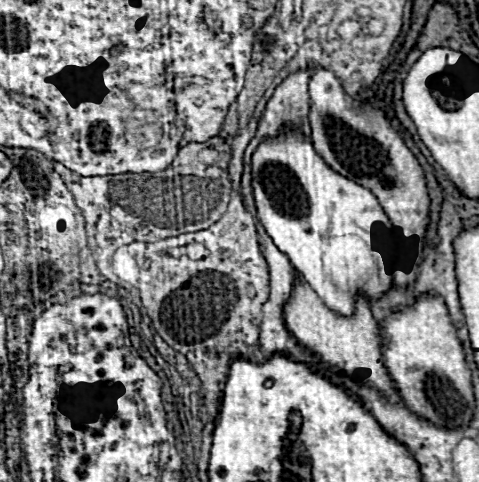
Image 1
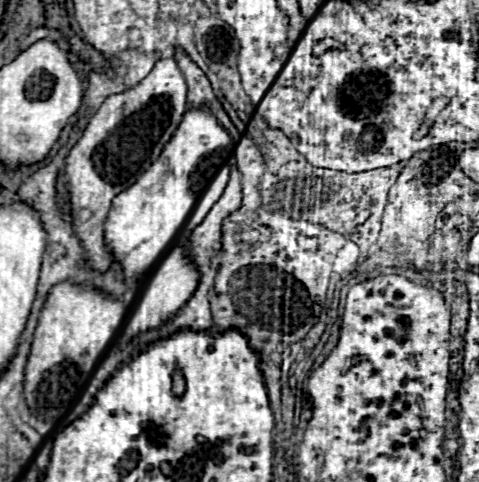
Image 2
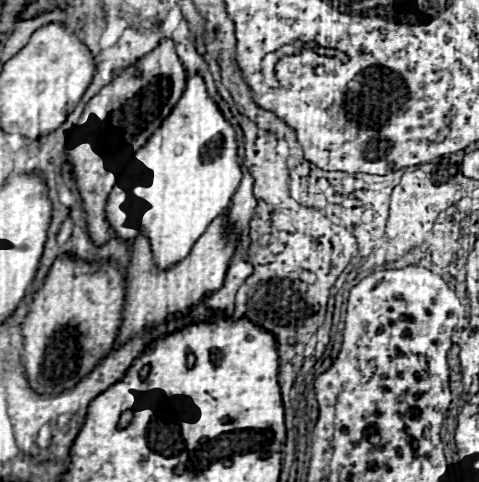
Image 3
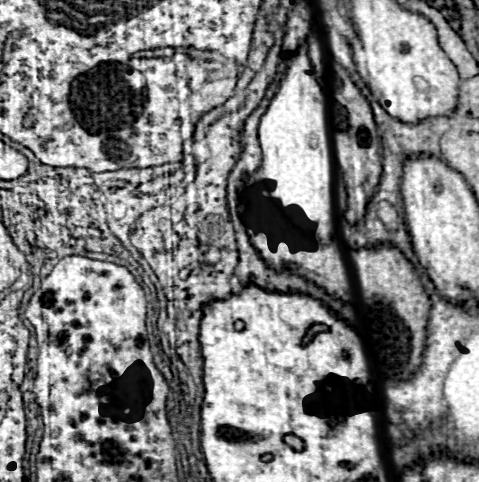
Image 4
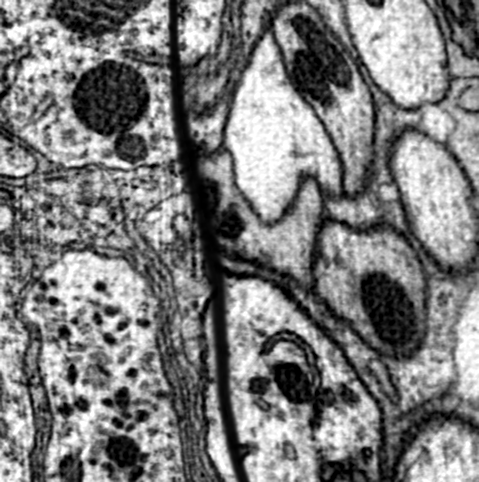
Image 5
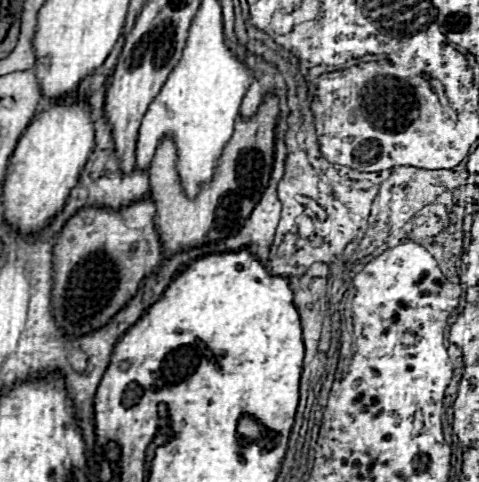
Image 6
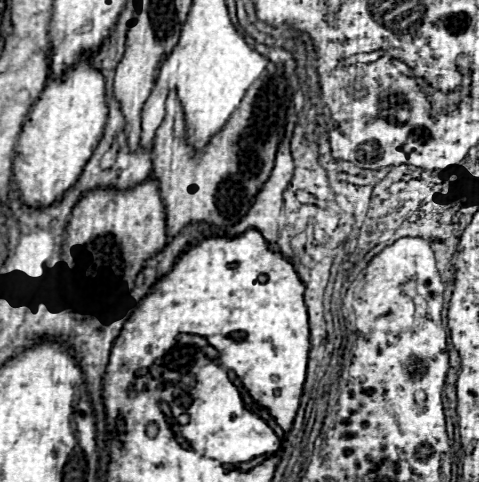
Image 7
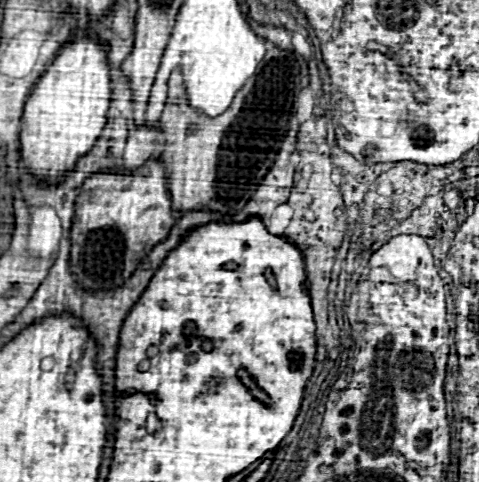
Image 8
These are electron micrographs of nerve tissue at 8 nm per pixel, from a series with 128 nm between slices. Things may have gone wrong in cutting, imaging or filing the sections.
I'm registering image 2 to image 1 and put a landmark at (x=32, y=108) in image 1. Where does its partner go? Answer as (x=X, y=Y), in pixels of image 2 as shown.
(x=437, y=101)

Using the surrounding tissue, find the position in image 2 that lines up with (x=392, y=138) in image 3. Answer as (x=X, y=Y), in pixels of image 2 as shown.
(x=383, y=132)

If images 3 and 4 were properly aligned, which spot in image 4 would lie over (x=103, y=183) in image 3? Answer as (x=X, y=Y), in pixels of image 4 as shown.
(x=359, y=186)

